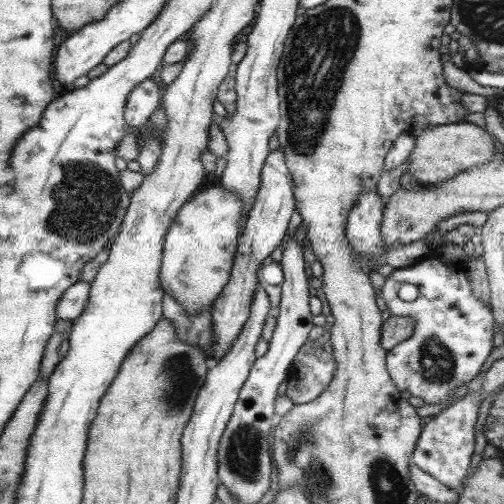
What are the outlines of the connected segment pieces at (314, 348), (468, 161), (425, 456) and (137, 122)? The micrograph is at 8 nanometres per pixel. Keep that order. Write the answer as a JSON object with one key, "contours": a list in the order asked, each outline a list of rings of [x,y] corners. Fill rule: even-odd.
{"contours":[[[[325,333],[314,342],[308,340],[298,351],[284,393],[294,405],[312,402],[332,382],[334,370],[336,361],[334,361],[331,335]]],[[[456,123],[428,127],[416,135],[415,147],[408,162],[408,174],[422,183],[435,185],[446,179],[452,179],[462,171],[489,163],[496,148],[499,148],[493,136],[486,129],[472,123]]],[[[466,393],[449,407],[428,419],[422,436],[418,439],[417,450],[413,452],[413,464],[448,488],[461,489],[467,479],[468,468],[474,452],[474,427],[480,412],[481,396]]],[[[150,78],[130,92],[126,103],[126,124],[130,124],[132,131],[141,133],[154,110],[161,106],[162,91],[163,87]]]]}

